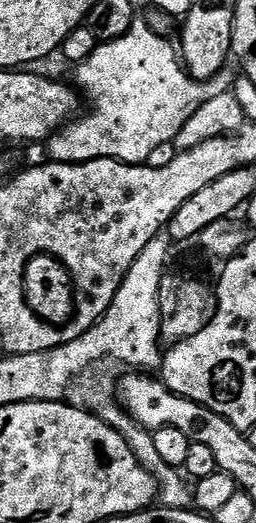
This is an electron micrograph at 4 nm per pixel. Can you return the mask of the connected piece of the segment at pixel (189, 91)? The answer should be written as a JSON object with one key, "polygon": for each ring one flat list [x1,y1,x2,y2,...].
{"polygon":[[143,19,136,20,121,39,96,44,95,50,74,69,74,84,82,96,83,93,87,96,92,113,52,133,45,145,51,161,70,165,93,159,142,165,161,143,174,142,197,107,229,92,227,85,215,86,211,79,188,80,189,74,176,46,166,37,153,35]]}

